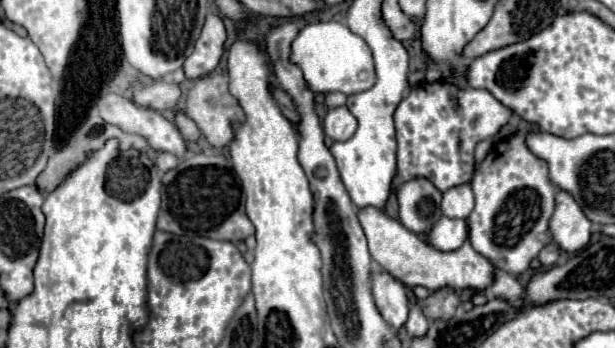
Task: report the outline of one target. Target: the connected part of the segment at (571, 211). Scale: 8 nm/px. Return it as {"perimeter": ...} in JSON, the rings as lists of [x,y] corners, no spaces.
{"perimeter":[[[565,191],[557,193],[549,229],[553,235],[553,243],[567,253],[585,249],[591,237],[591,221],[583,215],[575,199]]]}

